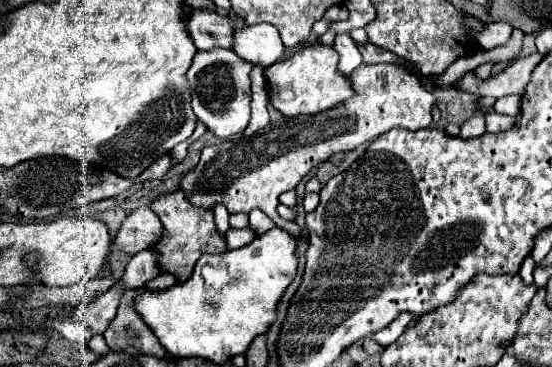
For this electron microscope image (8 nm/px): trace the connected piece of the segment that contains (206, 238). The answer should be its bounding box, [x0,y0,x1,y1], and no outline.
[151,191,225,281]

